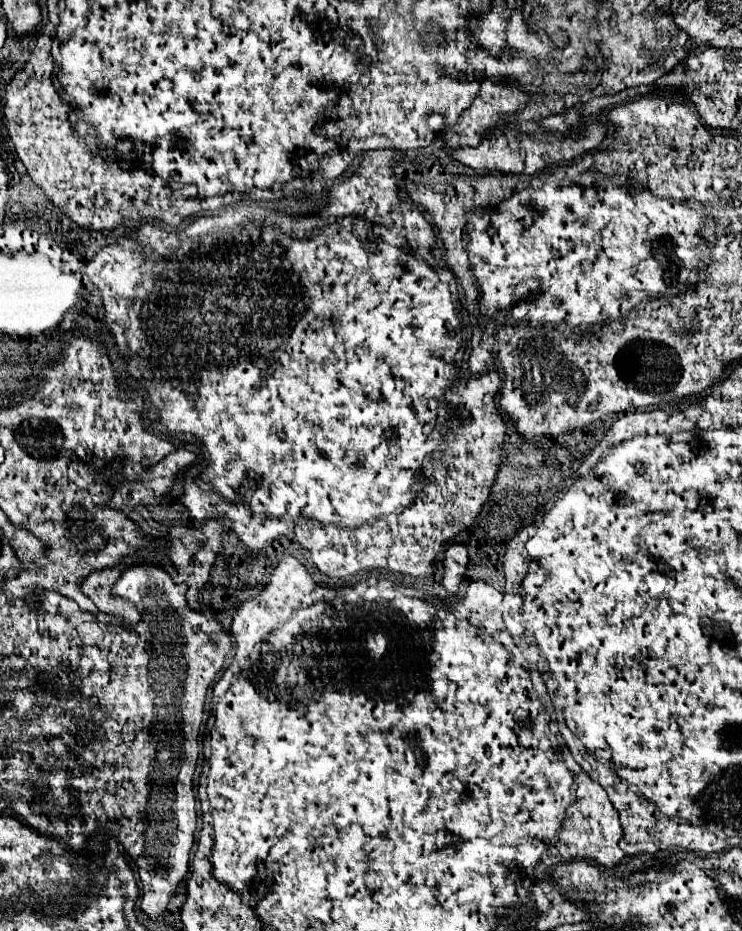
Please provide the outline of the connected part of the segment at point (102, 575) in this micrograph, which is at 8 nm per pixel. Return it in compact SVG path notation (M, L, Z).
M112 569L94 571L92 575L88 575L88 579L84 579L82 591L96 603L96 607L100 607L100 611L110 615L120 615L128 623L140 623L142 613L138 613L136 605L130 599L112 595L112 585L116 581L118 573L112 573Z

